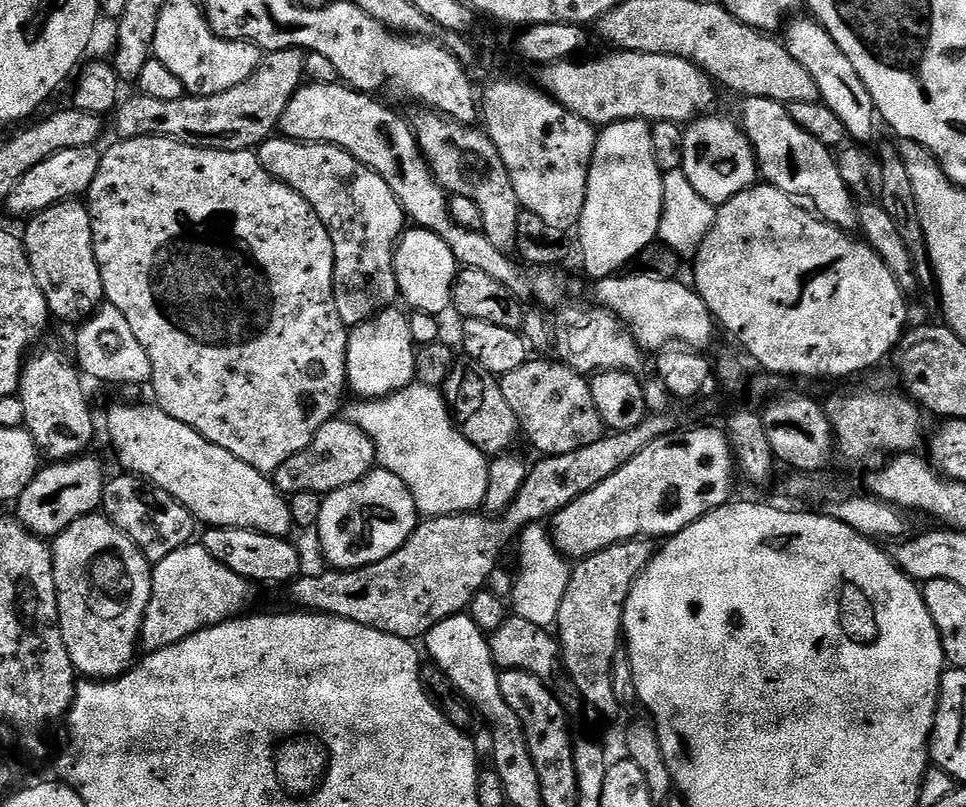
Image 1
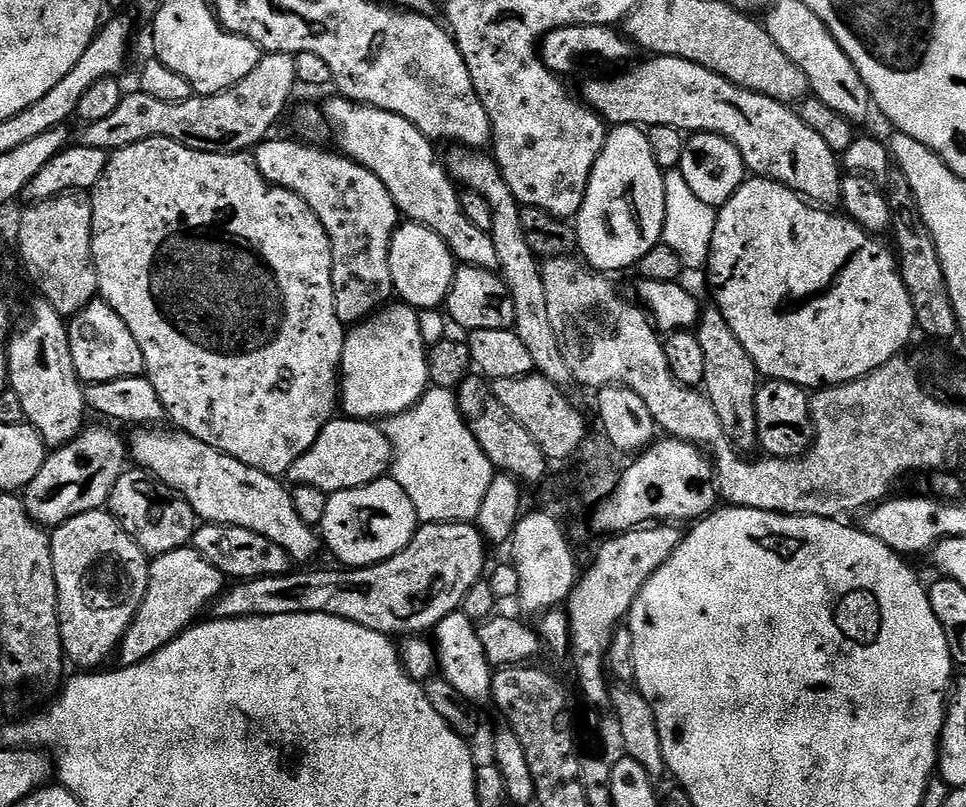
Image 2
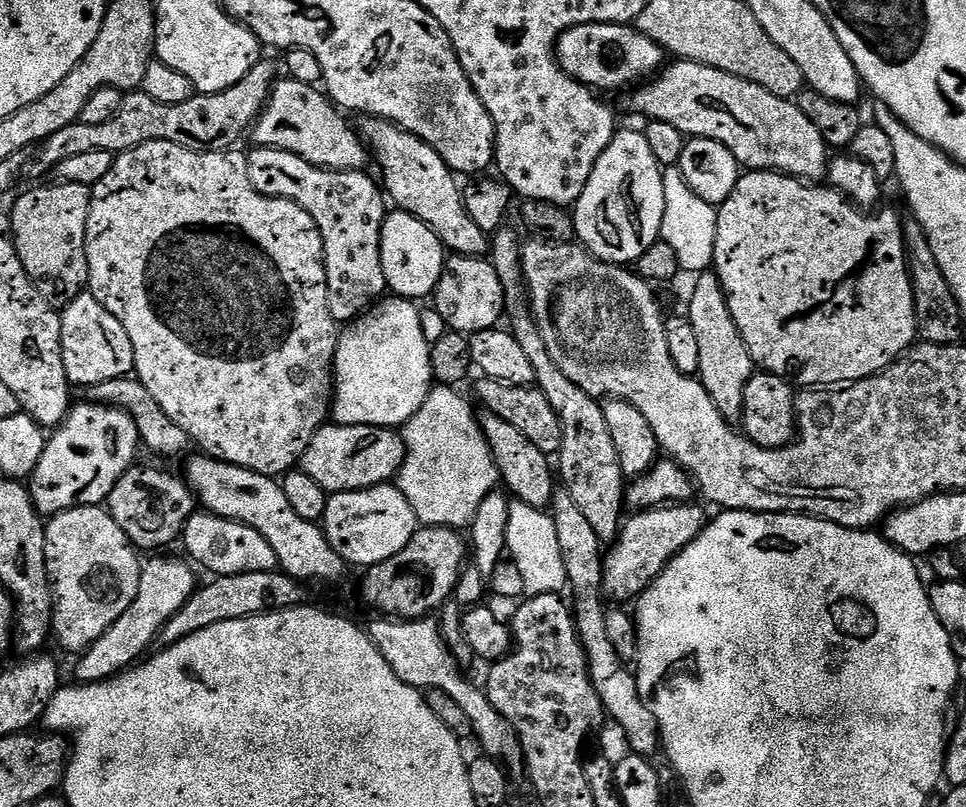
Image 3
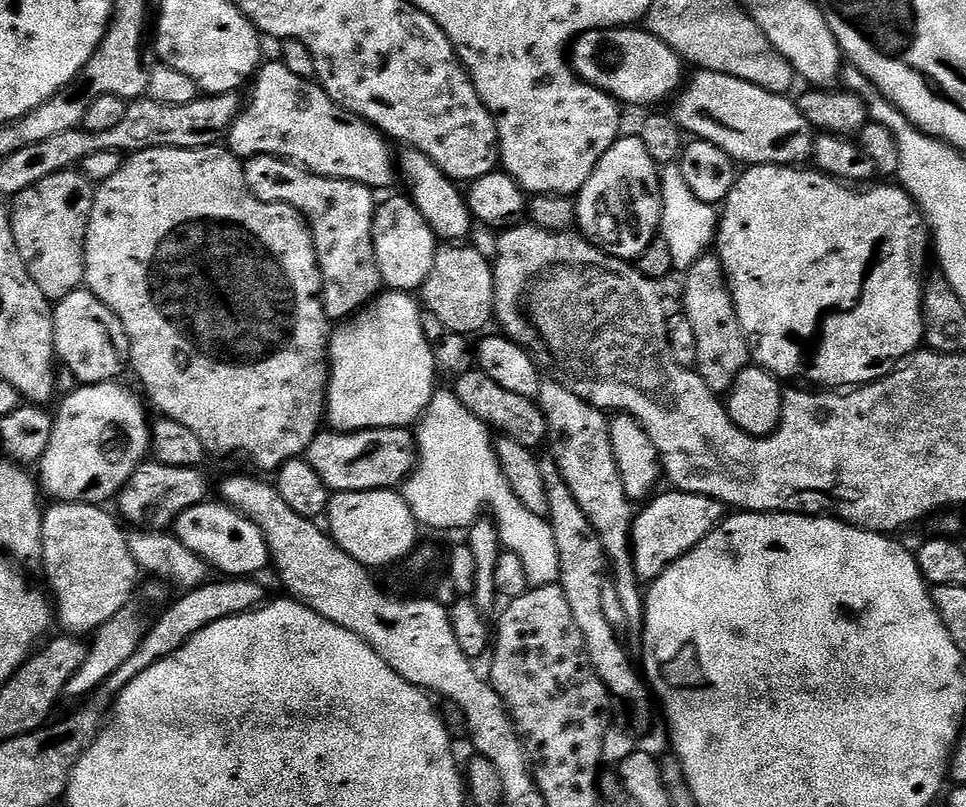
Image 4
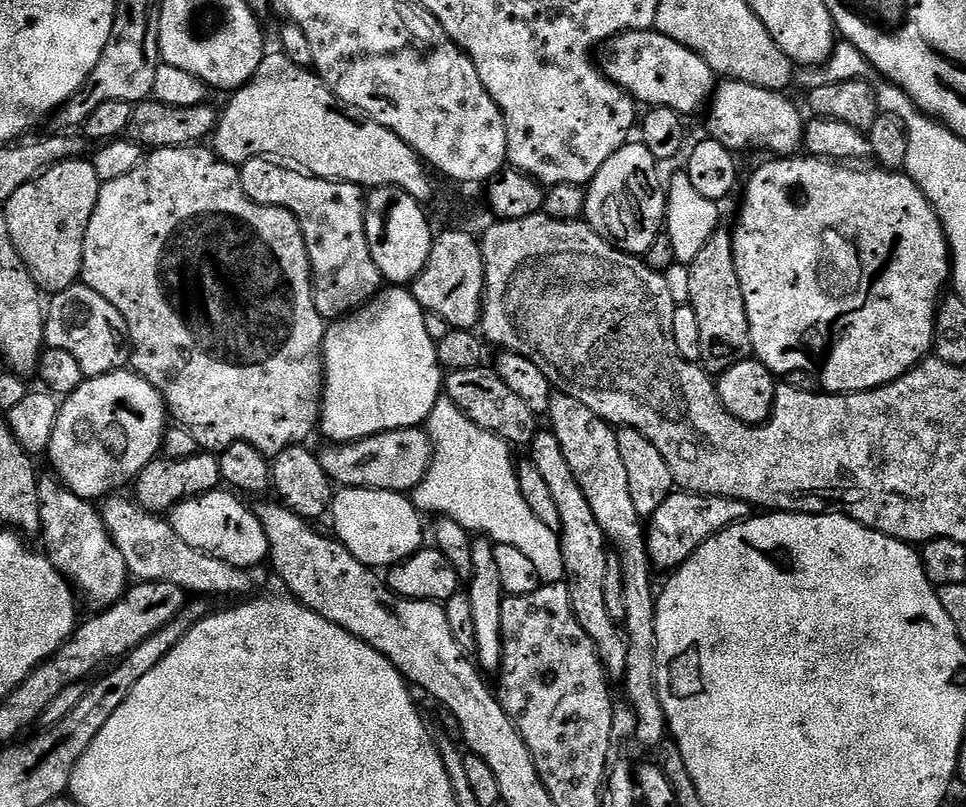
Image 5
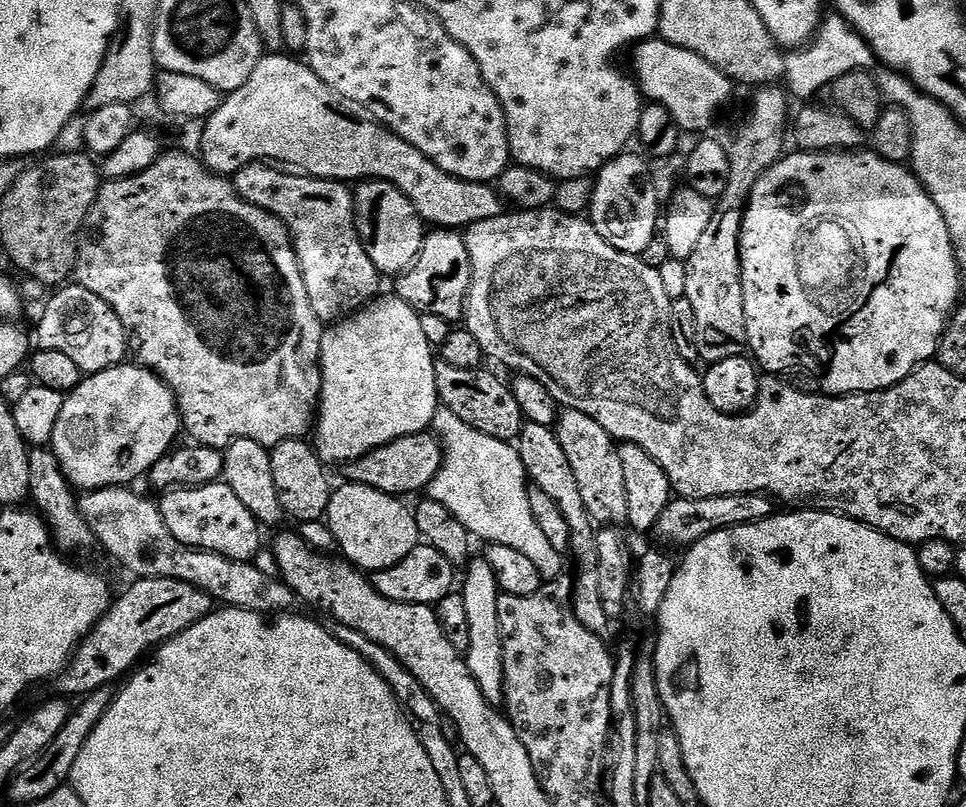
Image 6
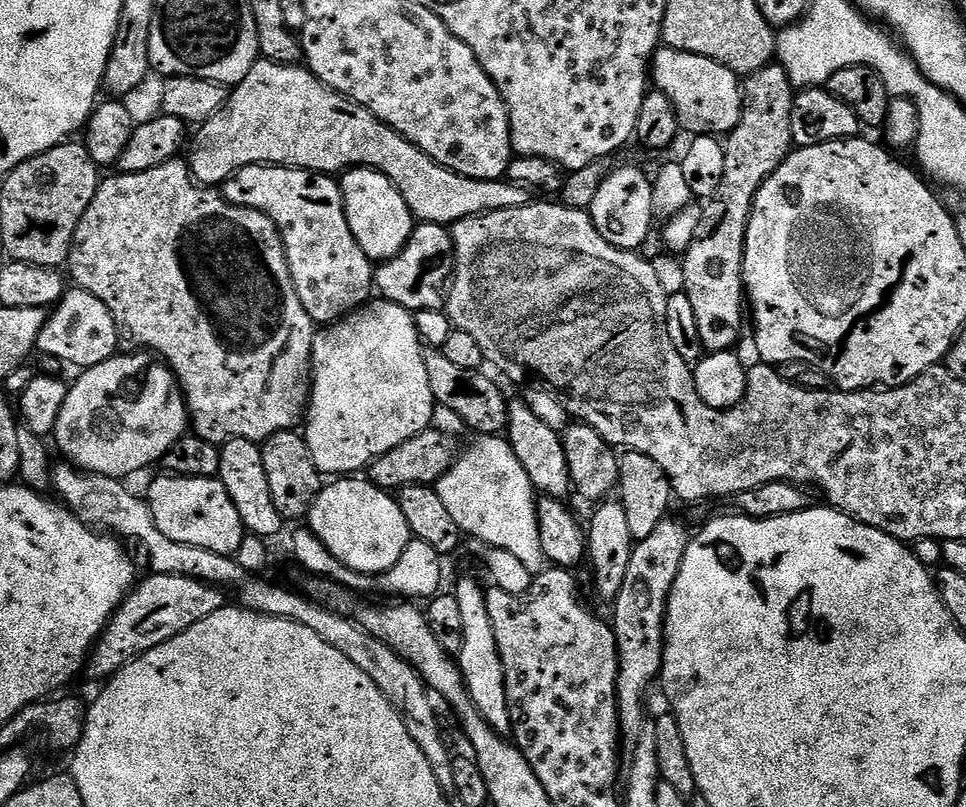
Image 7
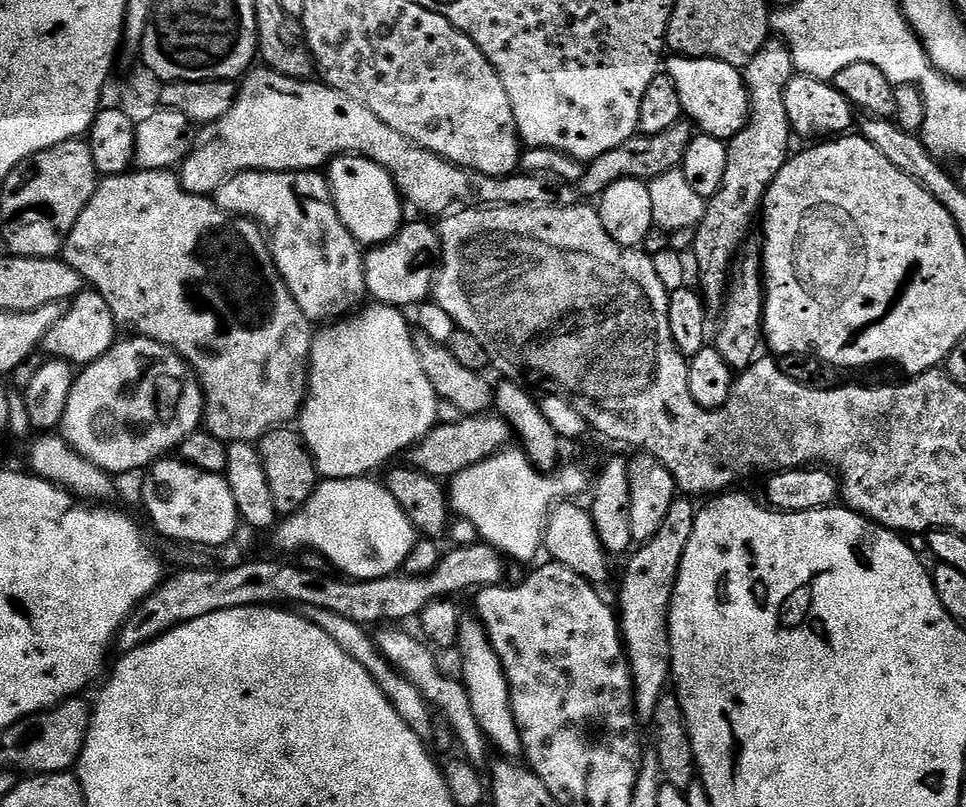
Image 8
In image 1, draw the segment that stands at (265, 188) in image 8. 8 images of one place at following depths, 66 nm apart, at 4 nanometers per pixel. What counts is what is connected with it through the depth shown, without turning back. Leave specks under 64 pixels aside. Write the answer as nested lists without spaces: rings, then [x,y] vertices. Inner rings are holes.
[[[269,138],[260,145],[258,155],[262,166],[271,176],[288,184],[306,198],[318,218],[326,226],[334,242],[334,294],[336,305],[346,326],[362,324],[373,316],[393,307],[400,296],[396,277],[396,246],[406,231],[404,207],[398,202],[394,190],[372,168],[367,168],[344,148],[333,144],[310,144],[287,138]]]

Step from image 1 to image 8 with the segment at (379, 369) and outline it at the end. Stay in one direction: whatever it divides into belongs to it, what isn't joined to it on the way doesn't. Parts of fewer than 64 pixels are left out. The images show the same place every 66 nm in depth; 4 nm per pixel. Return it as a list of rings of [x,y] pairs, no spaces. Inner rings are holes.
[[[373,303],[372,308],[368,307],[361,307],[355,314],[321,327],[312,337],[312,363],[308,369],[308,396],[304,400],[304,407],[300,409],[298,431],[304,437],[304,444],[312,451],[312,460],[316,464],[317,473],[326,480],[354,480],[367,477],[375,468],[380,468],[387,460],[394,459],[399,452],[407,453],[413,444],[418,443],[438,423],[436,418],[438,397],[434,386],[430,386],[430,378],[426,378],[426,370],[422,370],[422,362],[418,358],[412,341],[414,332],[410,327],[409,317],[407,320],[404,317],[407,315],[401,309],[392,308],[388,304]]]

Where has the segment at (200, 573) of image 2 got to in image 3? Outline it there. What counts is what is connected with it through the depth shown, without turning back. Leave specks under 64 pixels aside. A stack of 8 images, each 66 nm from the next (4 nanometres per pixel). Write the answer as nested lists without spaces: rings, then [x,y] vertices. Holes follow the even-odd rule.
[[[168,554],[157,555],[152,558],[157,560],[149,564],[147,561],[141,567],[138,594],[134,594],[130,610],[126,610],[126,614],[122,614],[122,618],[118,618],[118,622],[114,622],[114,626],[110,626],[110,630],[106,630],[106,634],[102,634],[102,638],[98,638],[98,642],[90,645],[88,651],[77,659],[80,661],[76,664],[75,679],[79,683],[98,684],[133,667],[149,651],[147,648],[157,643],[166,622],[170,622],[170,618],[174,618],[174,614],[178,614],[195,594],[198,587],[197,569],[187,559],[171,560],[164,555]]]

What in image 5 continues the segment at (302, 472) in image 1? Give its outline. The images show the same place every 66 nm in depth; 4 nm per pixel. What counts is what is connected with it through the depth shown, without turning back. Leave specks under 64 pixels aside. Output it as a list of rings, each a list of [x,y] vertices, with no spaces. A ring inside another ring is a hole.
[[[423,427],[399,428],[398,430],[383,432],[377,436],[367,436],[354,441],[352,444],[328,446],[325,452],[319,453],[319,457],[322,462],[322,470],[326,470],[326,474],[332,480],[333,485],[340,488],[377,488],[387,492],[408,494],[420,485],[422,478],[426,478],[426,474],[430,470],[432,439]]]

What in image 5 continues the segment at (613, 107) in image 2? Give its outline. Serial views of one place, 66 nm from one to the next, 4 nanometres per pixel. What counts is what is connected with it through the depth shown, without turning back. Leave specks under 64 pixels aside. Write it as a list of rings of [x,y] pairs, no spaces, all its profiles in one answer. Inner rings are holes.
[[[724,80],[717,83],[710,97],[710,103],[706,108],[706,113],[708,112],[707,135],[718,141],[722,146],[733,150],[739,150],[739,148],[765,148],[766,151],[772,152],[768,154],[776,158],[795,157],[801,151],[804,143],[806,120],[805,117],[800,117],[799,110],[786,97],[787,95],[755,88],[746,82],[738,82],[737,80]]]

